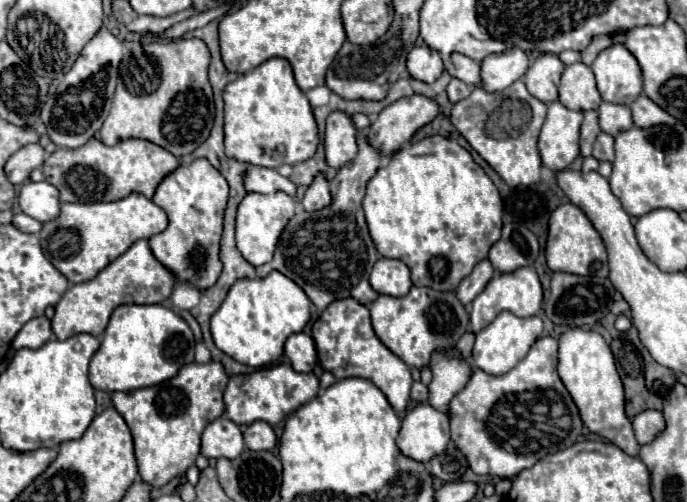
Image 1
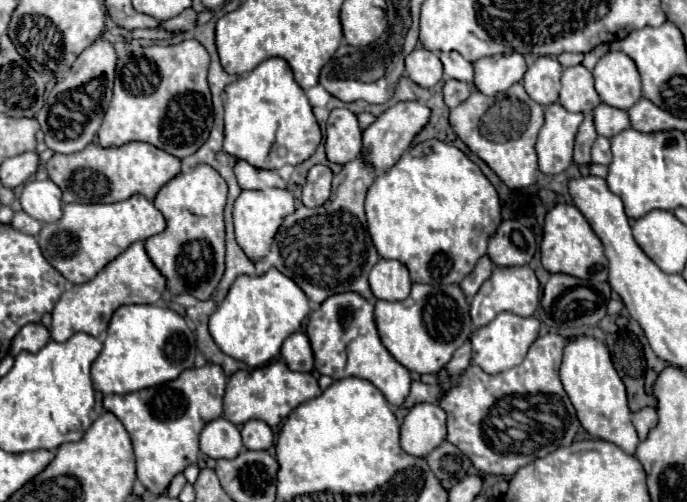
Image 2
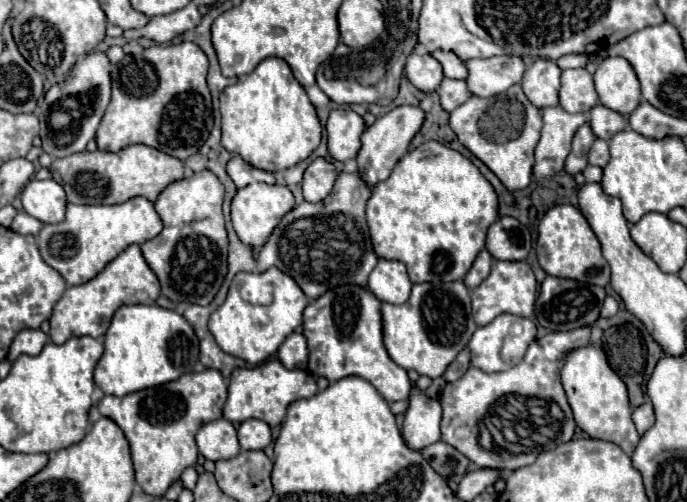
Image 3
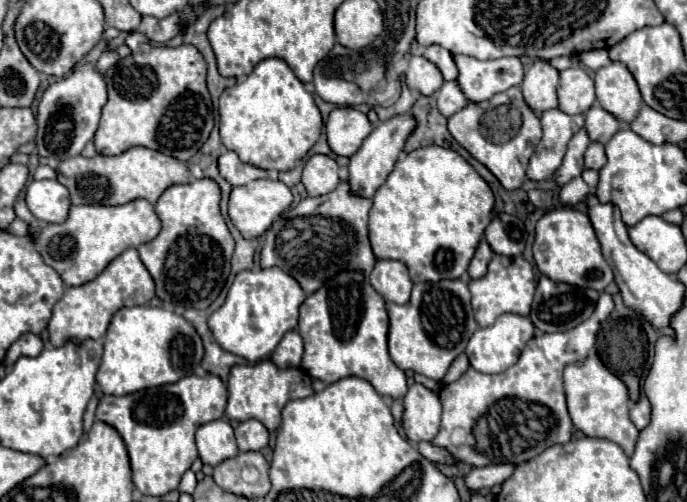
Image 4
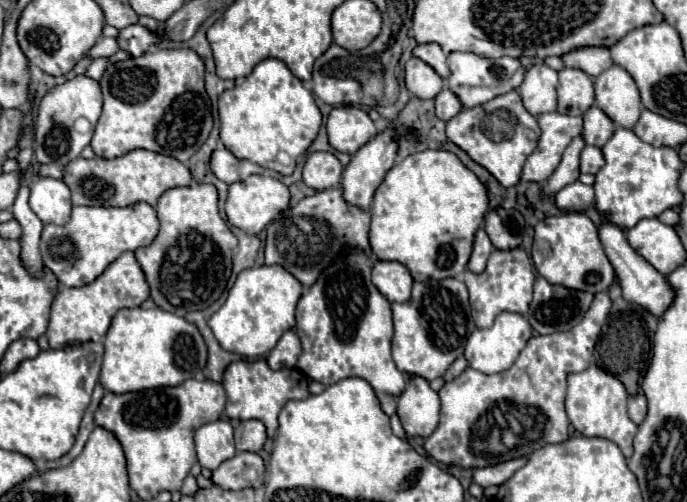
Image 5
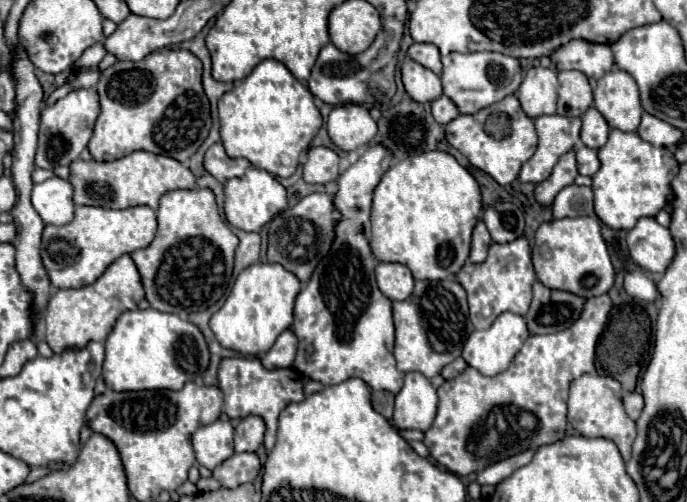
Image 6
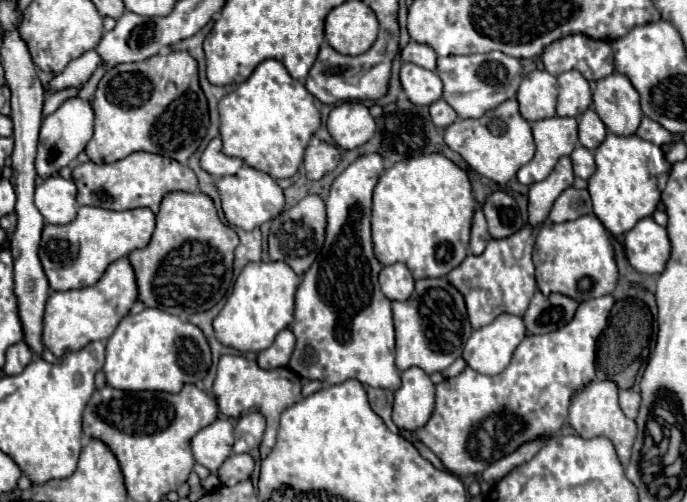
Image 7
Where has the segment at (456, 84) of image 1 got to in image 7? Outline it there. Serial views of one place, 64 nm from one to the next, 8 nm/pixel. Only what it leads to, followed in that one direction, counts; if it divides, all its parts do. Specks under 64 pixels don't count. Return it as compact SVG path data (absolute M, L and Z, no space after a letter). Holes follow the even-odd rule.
M436 100L430 104L430 116L432 116L432 122L440 128L446 128L450 126L454 120L458 120L458 114L456 110L446 102L446 100Z

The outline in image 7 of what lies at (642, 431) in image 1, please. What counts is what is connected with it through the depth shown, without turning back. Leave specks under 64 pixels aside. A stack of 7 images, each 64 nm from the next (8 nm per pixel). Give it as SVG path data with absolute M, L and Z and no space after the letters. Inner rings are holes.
M620 390L620 408L624 410L624 414L628 418L636 418L638 416L638 408L640 408L640 394L634 390Z

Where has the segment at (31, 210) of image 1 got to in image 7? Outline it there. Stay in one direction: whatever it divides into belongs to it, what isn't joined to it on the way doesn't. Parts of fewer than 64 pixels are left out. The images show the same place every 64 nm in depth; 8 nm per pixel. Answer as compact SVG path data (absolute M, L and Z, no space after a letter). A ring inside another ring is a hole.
M50 176L36 186L34 204L48 224L68 224L76 218L76 184L62 176Z

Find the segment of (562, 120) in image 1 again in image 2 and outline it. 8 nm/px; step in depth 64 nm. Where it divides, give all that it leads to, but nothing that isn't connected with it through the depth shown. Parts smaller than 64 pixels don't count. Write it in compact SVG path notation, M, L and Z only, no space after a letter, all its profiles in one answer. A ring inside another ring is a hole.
M558 102L546 106L546 120L536 142L540 172L558 174L572 164L574 138L582 118L582 114L568 112Z

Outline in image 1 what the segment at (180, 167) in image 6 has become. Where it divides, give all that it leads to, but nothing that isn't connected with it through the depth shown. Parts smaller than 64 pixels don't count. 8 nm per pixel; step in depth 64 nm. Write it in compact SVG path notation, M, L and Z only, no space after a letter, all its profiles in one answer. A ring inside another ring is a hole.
M92 138L74 150L58 148L46 158L42 172L46 180L58 188L60 202L112 202L132 192L140 192L152 198L160 180L176 166L176 156L150 140L128 138L116 146L106 146L104 142Z

